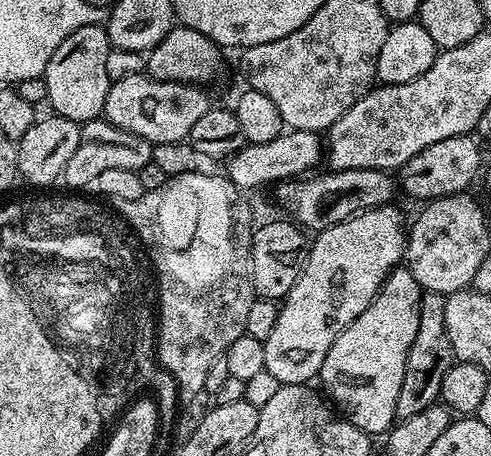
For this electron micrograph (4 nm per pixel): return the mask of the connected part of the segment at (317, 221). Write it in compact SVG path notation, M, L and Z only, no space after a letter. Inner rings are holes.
M331 169L327 172L328 174L320 173L313 173L305 180L285 180L275 187L277 200L293 214L289 215L308 232L325 230L342 220L361 214L363 210L387 206L393 201L392 193L397 193L398 190L393 175L387 170Z

